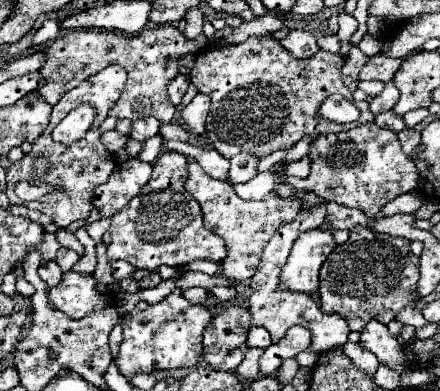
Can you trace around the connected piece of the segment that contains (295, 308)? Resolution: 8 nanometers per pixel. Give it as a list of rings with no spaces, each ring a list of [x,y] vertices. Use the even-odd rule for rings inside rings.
[[[324,205],[316,207],[314,211],[300,211],[298,217],[280,227],[274,237],[270,239],[270,243],[264,247],[264,255],[262,255],[262,263],[260,267],[256,269],[254,277],[252,277],[252,287],[254,287],[254,293],[250,295],[250,311],[252,311],[252,325],[258,325],[258,327],[264,327],[270,331],[272,335],[272,343],[278,343],[286,331],[294,325],[302,325],[306,327],[308,331],[312,331],[312,343],[310,343],[310,351],[314,353],[322,353],[322,351],[328,351],[328,347],[342,347],[346,341],[348,341],[348,323],[340,317],[340,315],[328,315],[320,309],[320,305],[314,301],[312,295],[308,293],[296,293],[296,291],[290,291],[290,289],[278,289],[278,277],[280,277],[280,271],[282,267],[286,265],[286,259],[290,255],[290,249],[292,249],[292,243],[296,241],[296,237],[302,233],[302,231],[308,231],[308,229],[316,229],[324,223],[324,215],[326,215],[326,209]]]

